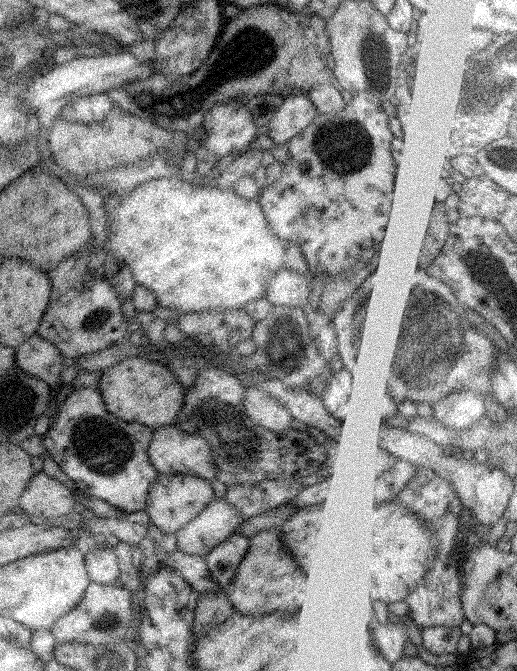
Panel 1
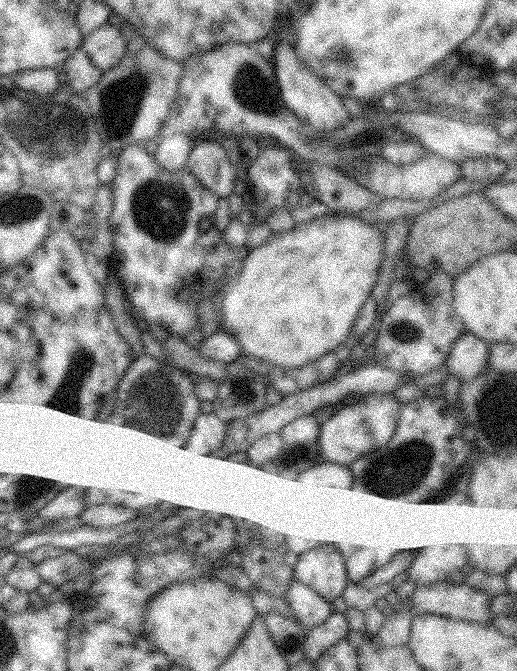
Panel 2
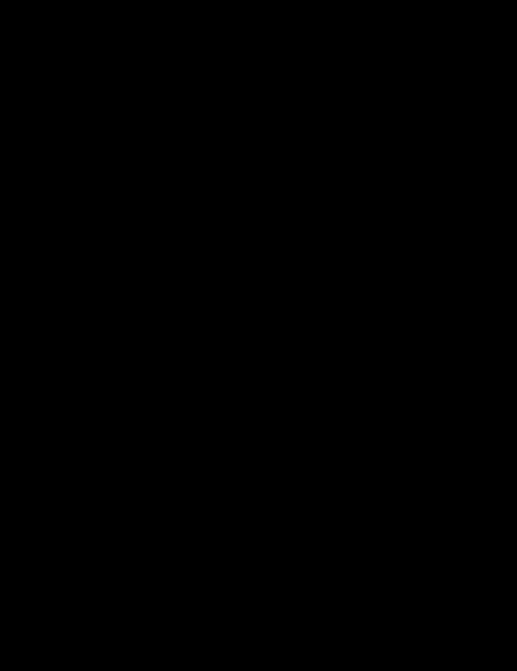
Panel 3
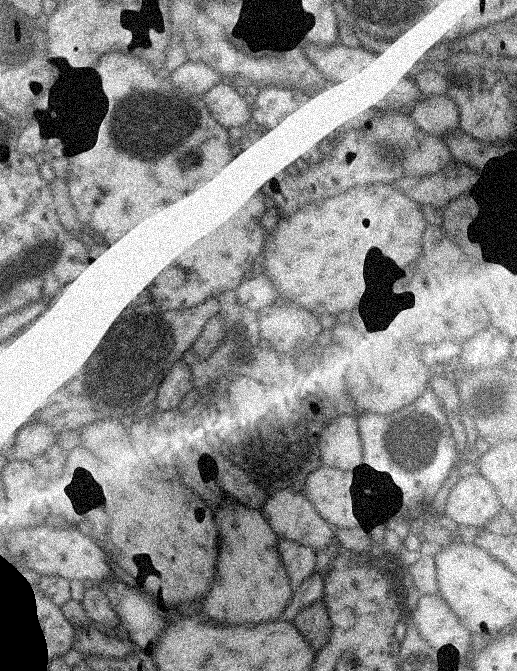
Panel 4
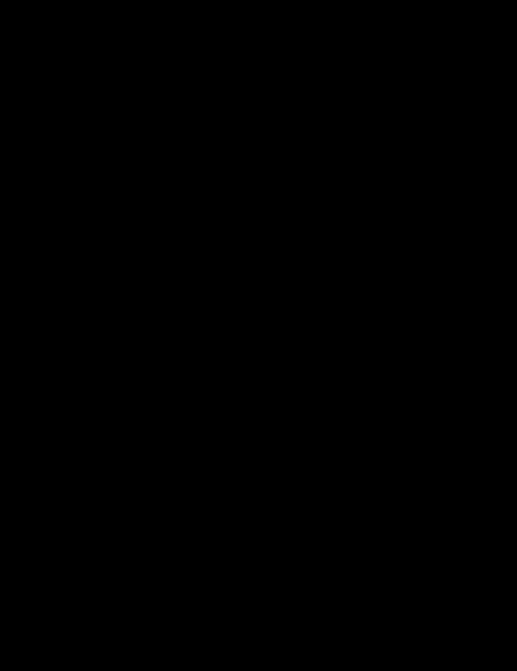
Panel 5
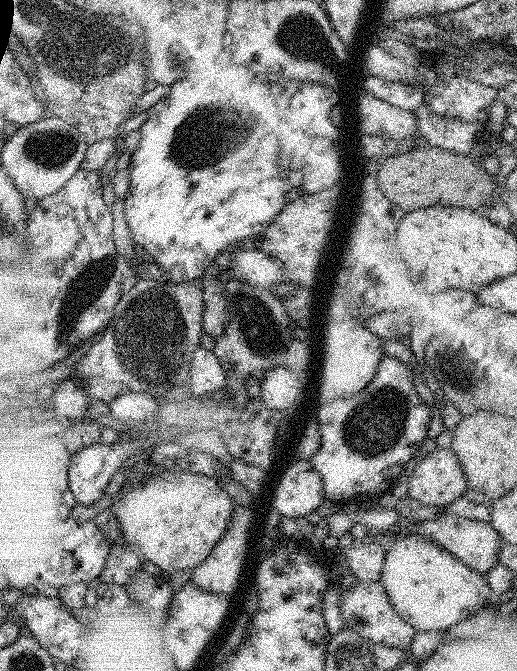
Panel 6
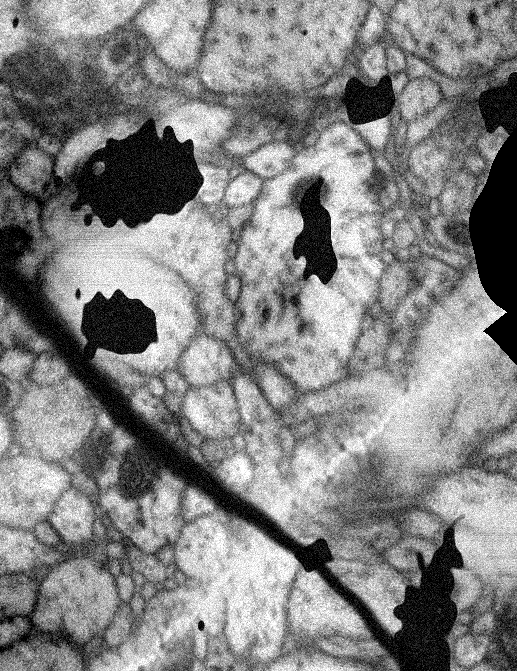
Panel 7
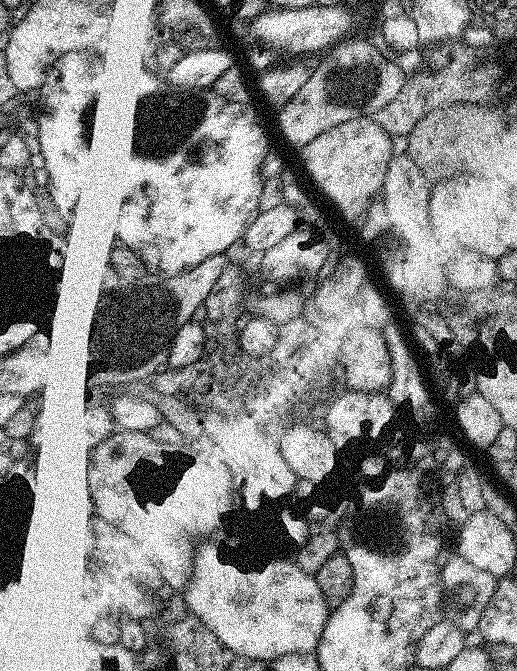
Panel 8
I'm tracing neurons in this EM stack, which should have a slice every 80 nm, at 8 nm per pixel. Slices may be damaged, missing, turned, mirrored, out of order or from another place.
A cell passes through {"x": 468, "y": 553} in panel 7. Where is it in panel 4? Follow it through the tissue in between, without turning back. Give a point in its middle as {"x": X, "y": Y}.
{"x": 32, "y": 441}

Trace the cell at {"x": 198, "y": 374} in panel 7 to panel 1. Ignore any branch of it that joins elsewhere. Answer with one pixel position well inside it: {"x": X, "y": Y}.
{"x": 283, "y": 288}

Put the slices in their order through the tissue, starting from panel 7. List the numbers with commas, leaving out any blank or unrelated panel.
7, 8, 4, 6, 1, 2

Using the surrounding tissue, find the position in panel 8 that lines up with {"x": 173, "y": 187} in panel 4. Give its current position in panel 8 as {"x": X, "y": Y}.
{"x": 193, "y": 187}

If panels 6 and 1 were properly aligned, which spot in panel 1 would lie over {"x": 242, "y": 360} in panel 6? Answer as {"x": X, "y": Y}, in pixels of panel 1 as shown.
{"x": 308, "y": 385}

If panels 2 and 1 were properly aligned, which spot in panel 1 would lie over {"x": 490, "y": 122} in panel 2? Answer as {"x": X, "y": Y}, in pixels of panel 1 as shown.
{"x": 5, "y": 83}

